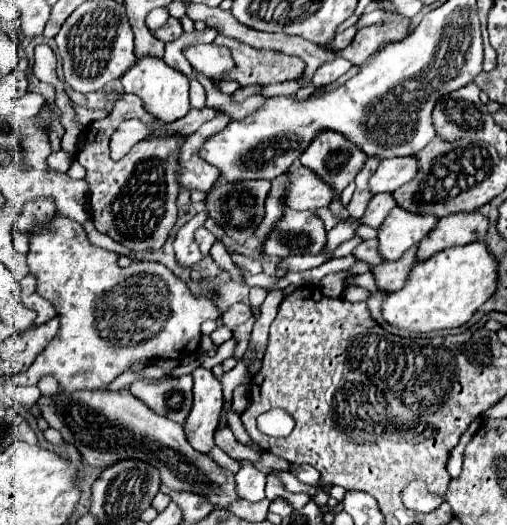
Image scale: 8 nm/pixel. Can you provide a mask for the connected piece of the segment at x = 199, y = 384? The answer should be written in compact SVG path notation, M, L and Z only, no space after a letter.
M197 368L193 372L193 408L183 424L189 444L199 452L209 452L213 448L213 432L219 424L223 410L221 382L207 368Z

